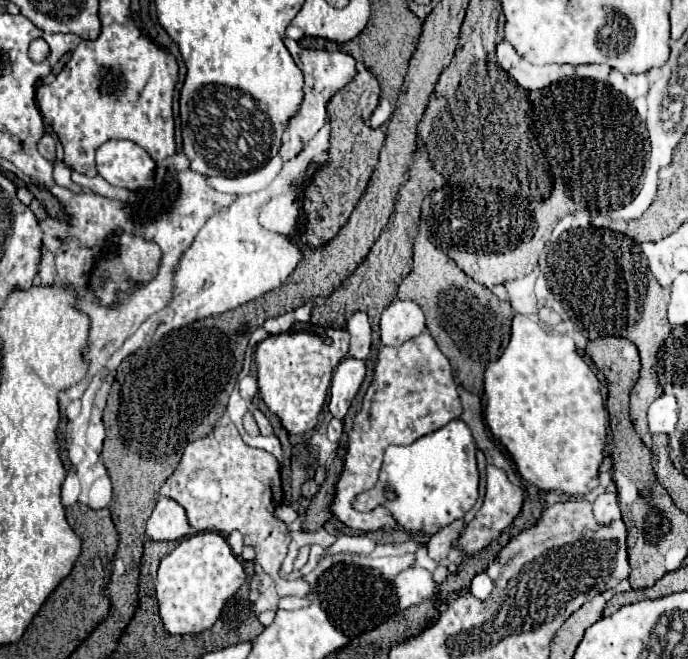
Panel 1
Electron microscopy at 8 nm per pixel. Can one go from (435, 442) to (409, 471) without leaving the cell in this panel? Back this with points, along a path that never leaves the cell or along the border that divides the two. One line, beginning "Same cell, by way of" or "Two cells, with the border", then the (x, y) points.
Same cell, by way of (424, 459)

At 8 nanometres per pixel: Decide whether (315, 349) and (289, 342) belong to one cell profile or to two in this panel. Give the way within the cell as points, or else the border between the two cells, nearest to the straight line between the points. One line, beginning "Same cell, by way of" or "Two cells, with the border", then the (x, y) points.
Same cell, by way of (298, 342)

